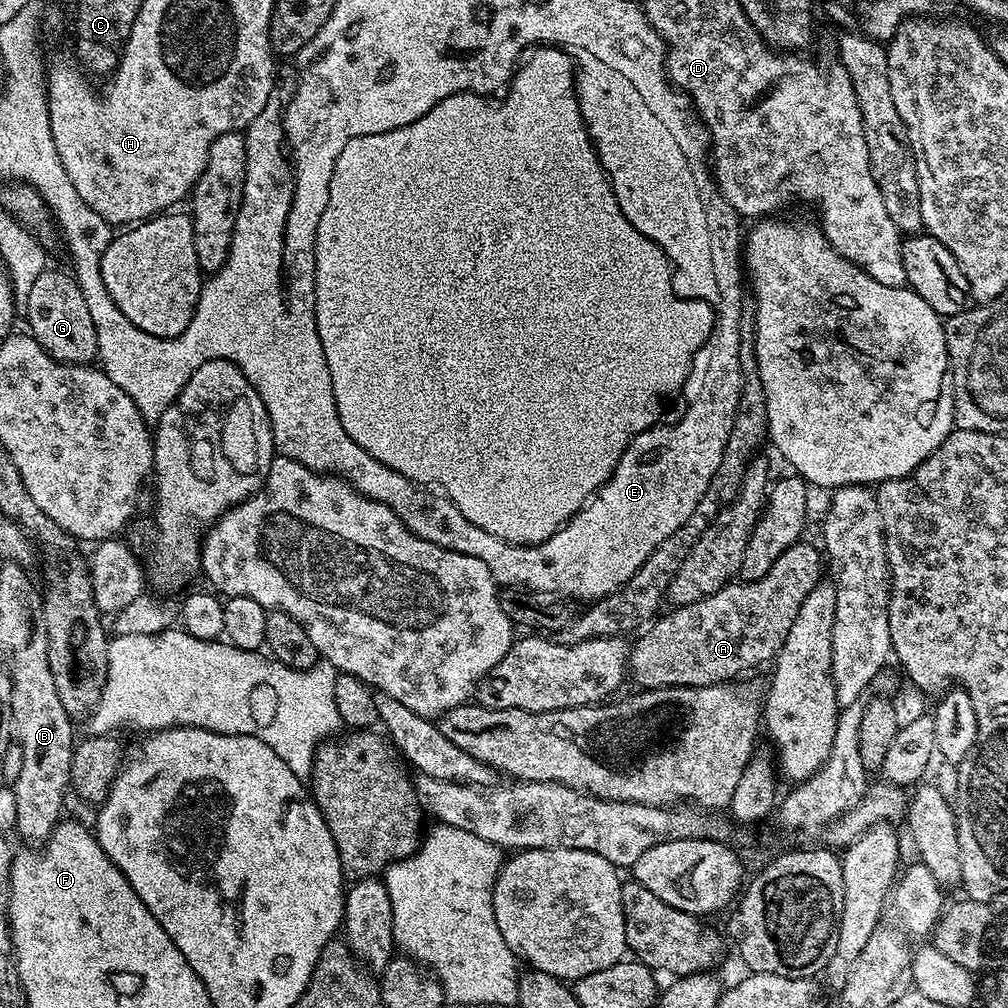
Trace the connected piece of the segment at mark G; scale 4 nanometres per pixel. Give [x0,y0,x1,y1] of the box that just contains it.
[26,270,98,365]

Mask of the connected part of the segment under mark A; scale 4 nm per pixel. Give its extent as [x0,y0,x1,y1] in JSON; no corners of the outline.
[628,543,822,690]

